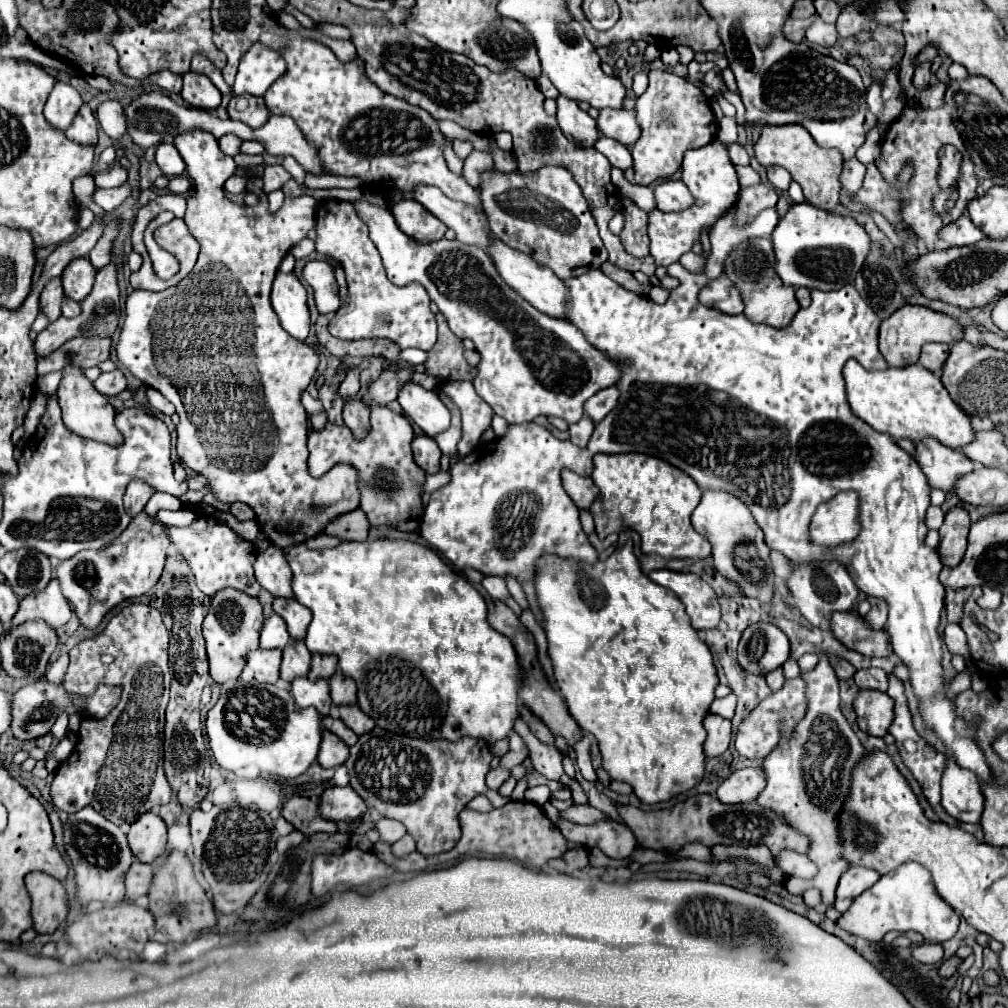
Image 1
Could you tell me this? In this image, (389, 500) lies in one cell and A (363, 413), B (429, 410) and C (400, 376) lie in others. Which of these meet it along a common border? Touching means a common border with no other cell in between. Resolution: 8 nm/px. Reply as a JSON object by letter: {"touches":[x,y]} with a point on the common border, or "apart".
{"A":{"touches":[368,426]},"B":{"touches":[408,419]},"C":{"touches":[377,402]}}

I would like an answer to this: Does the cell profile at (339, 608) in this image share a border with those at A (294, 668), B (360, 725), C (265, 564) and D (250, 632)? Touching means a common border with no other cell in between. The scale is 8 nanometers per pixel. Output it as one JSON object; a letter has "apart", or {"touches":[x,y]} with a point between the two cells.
{"A":{"touches":[306,646]},"B":{"touches":[366,713]},"C":{"touches":[291,572]},"D":"apart"}

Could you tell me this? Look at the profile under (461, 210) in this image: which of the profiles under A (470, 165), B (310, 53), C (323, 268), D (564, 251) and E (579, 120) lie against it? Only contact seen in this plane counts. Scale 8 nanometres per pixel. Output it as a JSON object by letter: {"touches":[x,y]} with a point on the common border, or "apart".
{"A":"apart","B":{"touches":[447,195]},"C":"apart","D":{"touches":[486,221]},"E":"apart"}

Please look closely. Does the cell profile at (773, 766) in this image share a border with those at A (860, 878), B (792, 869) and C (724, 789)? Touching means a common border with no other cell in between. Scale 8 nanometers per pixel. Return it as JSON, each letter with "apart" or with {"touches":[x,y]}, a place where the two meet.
{"A":{"touches":[838,882]},"B":{"touches":[804,877]},"C":{"touches":[765,782]}}

